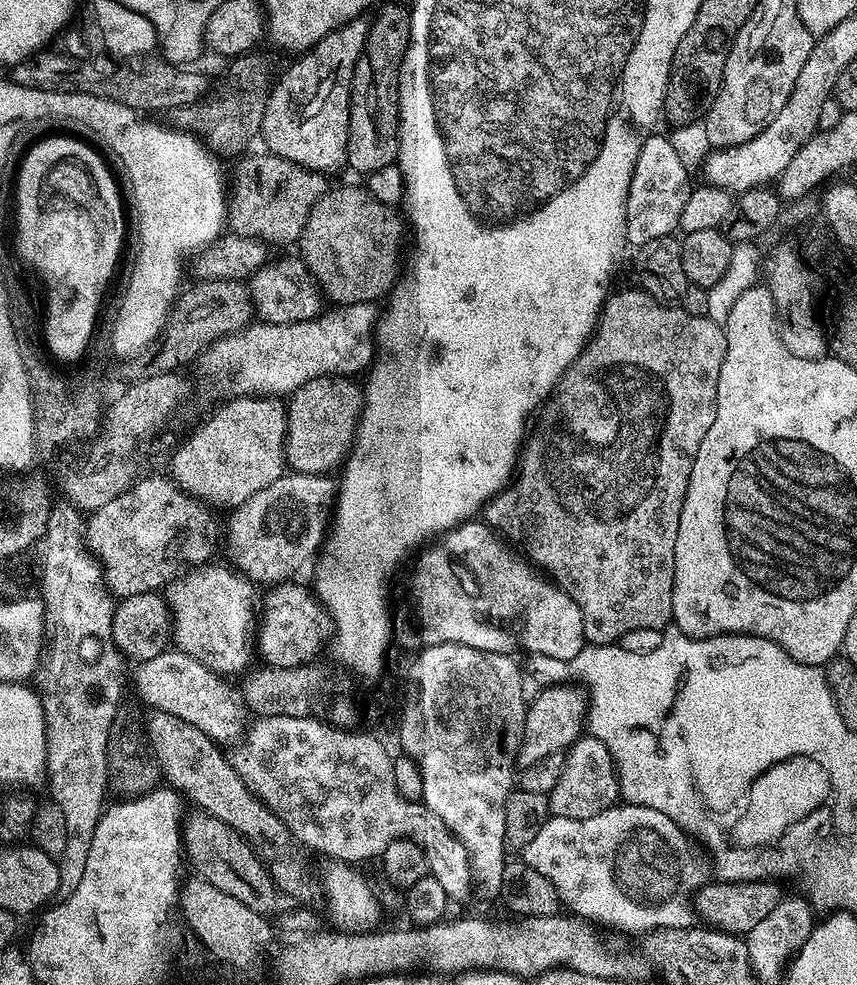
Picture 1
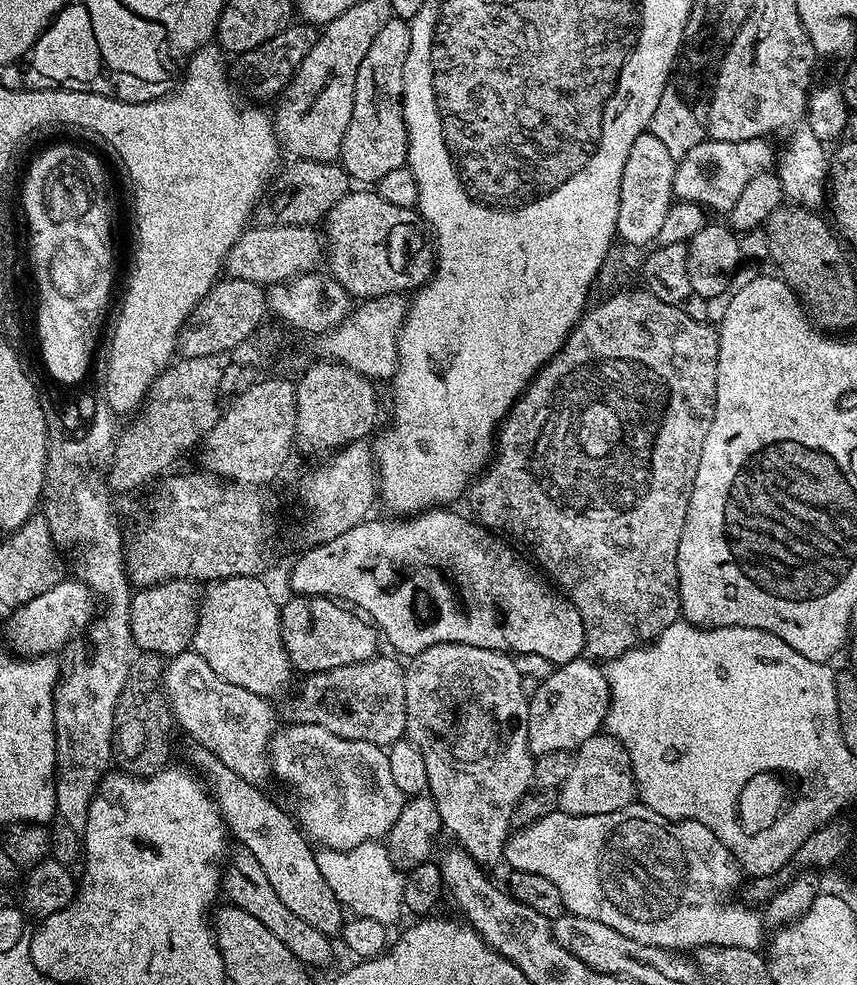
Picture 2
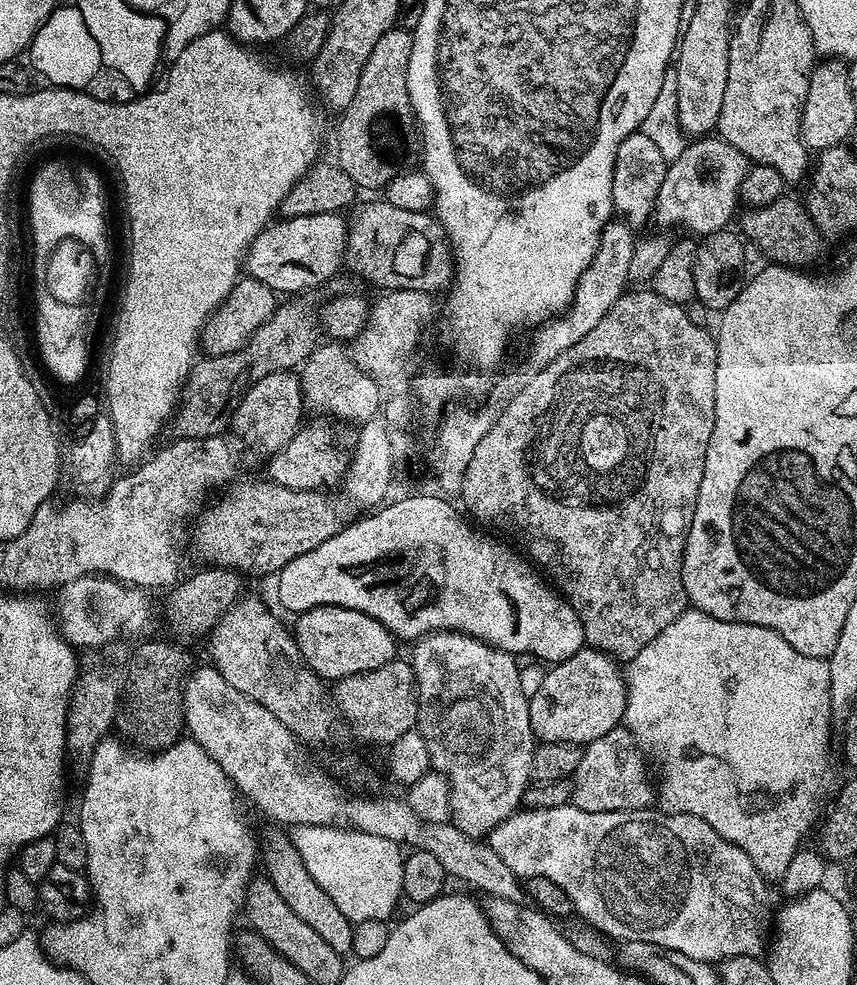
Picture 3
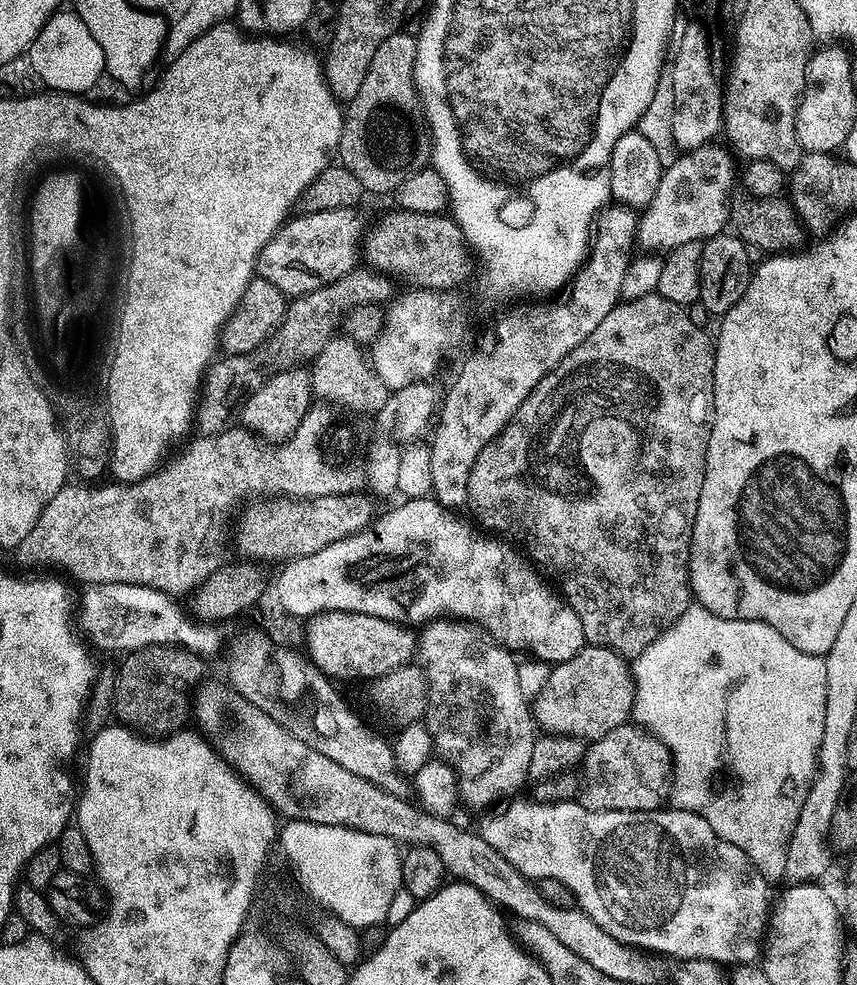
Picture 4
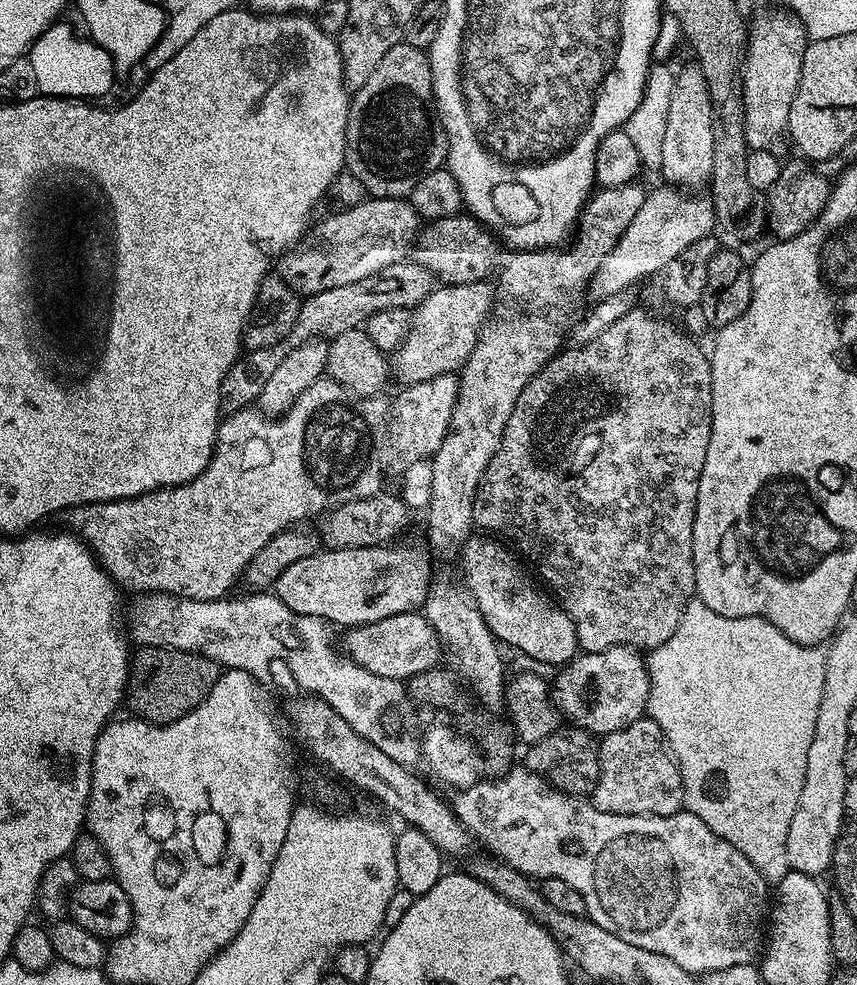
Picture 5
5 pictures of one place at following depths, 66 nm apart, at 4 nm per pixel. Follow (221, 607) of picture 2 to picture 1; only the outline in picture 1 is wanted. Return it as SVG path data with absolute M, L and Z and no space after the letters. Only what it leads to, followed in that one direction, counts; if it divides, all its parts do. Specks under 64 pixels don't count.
M205 566L185 574L167 589L166 598L174 617L174 644L179 651L190 654L190 658L202 662L202 666L206 666L211 672L232 678L235 672L247 673L252 652L254 656L254 633L258 628L258 588L239 571L212 567Z

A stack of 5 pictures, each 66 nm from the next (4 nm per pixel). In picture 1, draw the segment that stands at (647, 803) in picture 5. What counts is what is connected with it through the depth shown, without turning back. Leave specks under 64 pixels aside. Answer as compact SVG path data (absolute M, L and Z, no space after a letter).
M590 734L581 735L565 755L558 786L548 793L551 815L575 820L594 818L594 814L602 814L602 810L613 807L620 799L620 776L616 772L616 763L610 750L606 750L598 738Z

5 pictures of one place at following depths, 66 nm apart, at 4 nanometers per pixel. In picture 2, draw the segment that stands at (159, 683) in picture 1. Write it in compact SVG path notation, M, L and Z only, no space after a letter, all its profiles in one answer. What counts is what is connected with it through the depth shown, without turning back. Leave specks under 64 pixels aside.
M186 651L171 657L165 663L162 677L162 691L168 697L168 706L172 710L172 719L199 747L210 750L246 782L257 786L270 776L270 745L277 731L276 716L268 706L265 697L254 694L250 690L242 690L242 686L234 686L234 682L226 682L226 678L218 678L214 670L197 652Z

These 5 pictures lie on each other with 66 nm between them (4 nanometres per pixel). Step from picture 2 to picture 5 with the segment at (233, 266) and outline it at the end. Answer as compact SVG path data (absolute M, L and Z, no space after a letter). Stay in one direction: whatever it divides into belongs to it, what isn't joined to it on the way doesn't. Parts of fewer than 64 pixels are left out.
M385 196L366 198L358 206L347 208L341 212L333 212L323 218L325 220L320 220L317 224L315 221L274 264L275 271L298 294L334 290L334 286L347 286L349 282L358 282L370 274L378 274L378 270L382 270L386 266L394 266L409 259L422 231L422 217L412 209L411 203L404 198L394 200Z

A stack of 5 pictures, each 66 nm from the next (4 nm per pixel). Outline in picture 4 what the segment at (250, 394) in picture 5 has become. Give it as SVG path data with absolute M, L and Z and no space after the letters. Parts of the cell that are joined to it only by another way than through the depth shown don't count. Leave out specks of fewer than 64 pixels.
M357 266L338 282L330 282L330 286L295 297L289 303L278 330L269 340L262 342L262 346L246 354L221 355L209 367L202 381L202 397L198 402L199 431L204 434L224 431L233 423L232 415L243 409L249 395L258 391L274 374L315 360L328 339L337 335L339 328L336 327L339 324L341 327L356 308L367 304L387 305L398 292L392 283L391 275L368 266Z

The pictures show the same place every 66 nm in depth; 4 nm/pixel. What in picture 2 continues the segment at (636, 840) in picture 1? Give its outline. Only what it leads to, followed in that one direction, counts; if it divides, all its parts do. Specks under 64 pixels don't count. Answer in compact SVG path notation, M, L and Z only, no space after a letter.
M633 802L622 810L614 810L610 814L590 814L589 816L571 816L562 811L550 813L546 818L542 818L533 824L527 824L525 828L513 831L509 835L508 842L504 846L504 860L509 869L518 872L529 872L530 874L542 874L558 886L558 894L562 894L562 902L565 909L571 915L582 918L594 918L594 922L602 922L602 926L610 926L610 930L618 930L618 934L626 934L626 938L634 938L634 942L646 942L650 946L659 948L671 948L673 950L699 950L710 946L734 946L735 948L755 948L759 949L765 943L764 928L766 920L763 915L755 912L755 907L747 903L739 904L736 900L730 900L732 891L740 884L742 869L736 860L722 846L722 842L710 829L702 826L702 822L693 820L668 820L662 814L654 810L645 808L639 802Z

